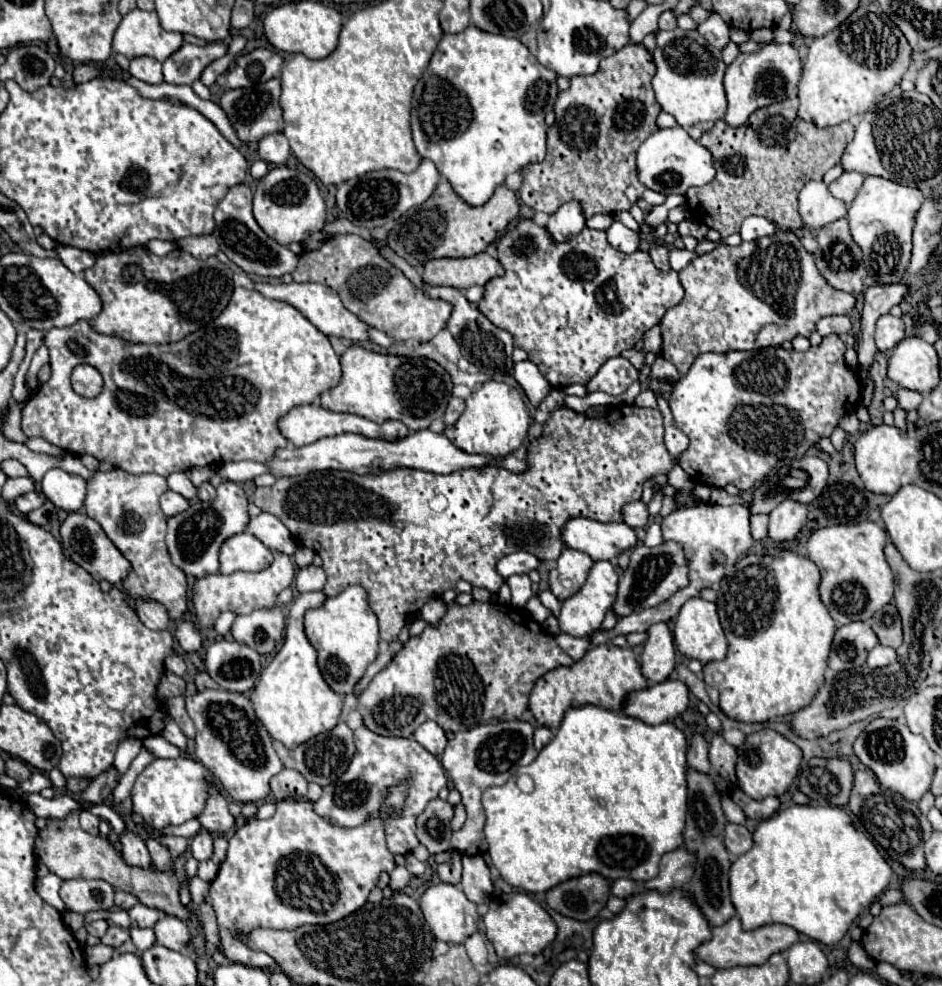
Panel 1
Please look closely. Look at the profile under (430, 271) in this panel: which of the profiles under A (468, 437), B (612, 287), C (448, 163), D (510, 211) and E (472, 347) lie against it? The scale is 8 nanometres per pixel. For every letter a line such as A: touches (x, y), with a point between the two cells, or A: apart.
A: apart
B: touches (501, 275)
C: apart
D: touches (455, 257)
E: touches (445, 285)

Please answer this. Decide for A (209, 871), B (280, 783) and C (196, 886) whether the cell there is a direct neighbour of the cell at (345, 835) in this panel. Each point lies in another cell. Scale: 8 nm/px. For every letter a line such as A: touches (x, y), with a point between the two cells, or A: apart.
A: touches (216, 874)
B: touches (290, 797)
C: touches (207, 891)

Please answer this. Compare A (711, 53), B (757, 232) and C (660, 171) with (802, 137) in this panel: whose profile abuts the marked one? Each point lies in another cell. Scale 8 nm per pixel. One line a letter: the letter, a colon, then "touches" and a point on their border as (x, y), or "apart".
A: touches (710, 128)
B: touches (759, 215)
C: touches (712, 165)

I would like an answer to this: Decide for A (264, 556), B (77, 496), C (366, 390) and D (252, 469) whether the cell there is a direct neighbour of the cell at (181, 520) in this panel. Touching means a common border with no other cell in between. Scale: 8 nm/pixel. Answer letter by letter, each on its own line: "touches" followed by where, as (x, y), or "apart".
A: touches (223, 544)
B: apart
C: apart
D: touches (233, 481)

